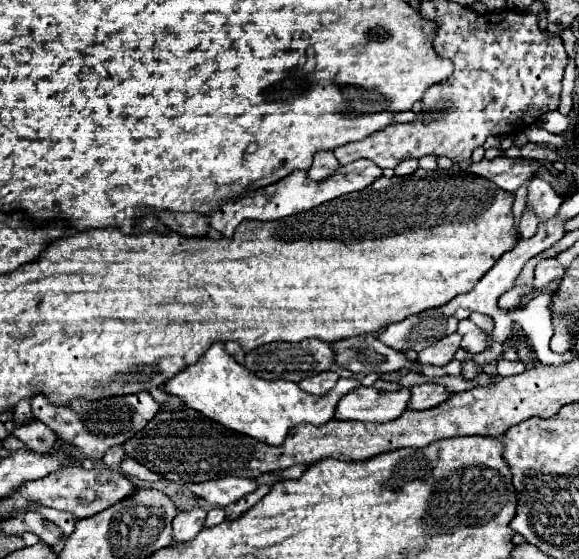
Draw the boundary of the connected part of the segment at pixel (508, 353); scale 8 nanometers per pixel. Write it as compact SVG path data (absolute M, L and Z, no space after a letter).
M514 323L512 329L510 338L503 343L503 353L501 357L510 362L518 362L518 360L520 360L520 356L518 356L518 334L522 334L522 328Z

